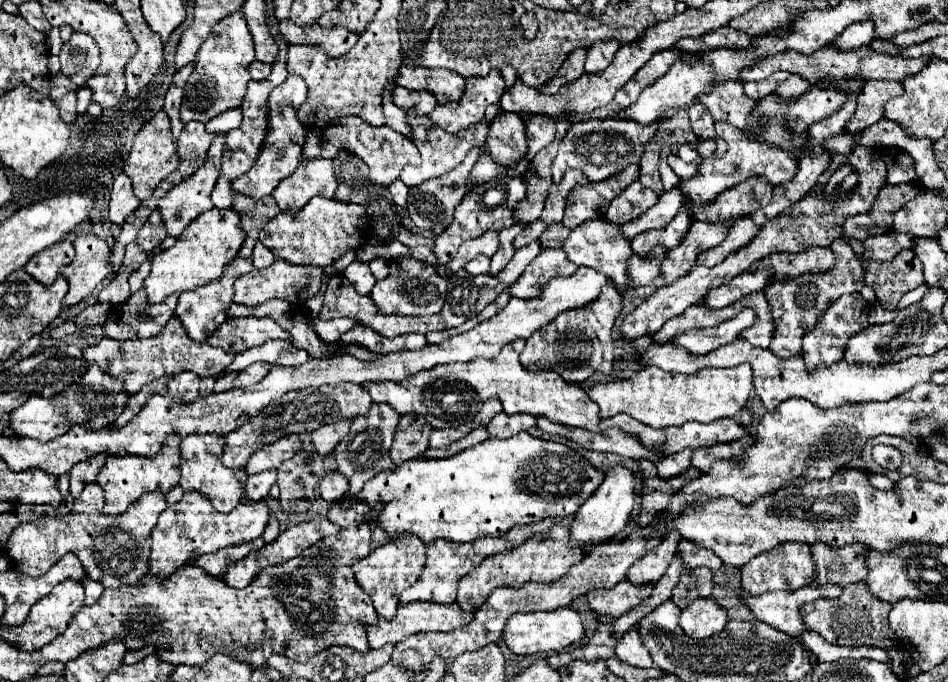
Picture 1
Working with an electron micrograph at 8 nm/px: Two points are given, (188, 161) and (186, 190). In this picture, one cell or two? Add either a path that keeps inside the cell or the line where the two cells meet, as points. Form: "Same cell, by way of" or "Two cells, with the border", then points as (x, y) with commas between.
Two cells, with the border (175, 185), (187, 180), (193, 173), (196, 173), (196, 170), (204, 165), (207, 157)

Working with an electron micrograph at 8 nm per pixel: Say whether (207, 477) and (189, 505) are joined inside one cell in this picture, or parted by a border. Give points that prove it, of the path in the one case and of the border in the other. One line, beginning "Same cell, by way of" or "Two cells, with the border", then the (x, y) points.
Two cells, with the border (186, 492), (200, 491), (205, 497), (208, 497), (208, 500), (211, 500), (213, 507), (216, 510), (219, 510), (221, 513), (230, 513), (241, 502)

